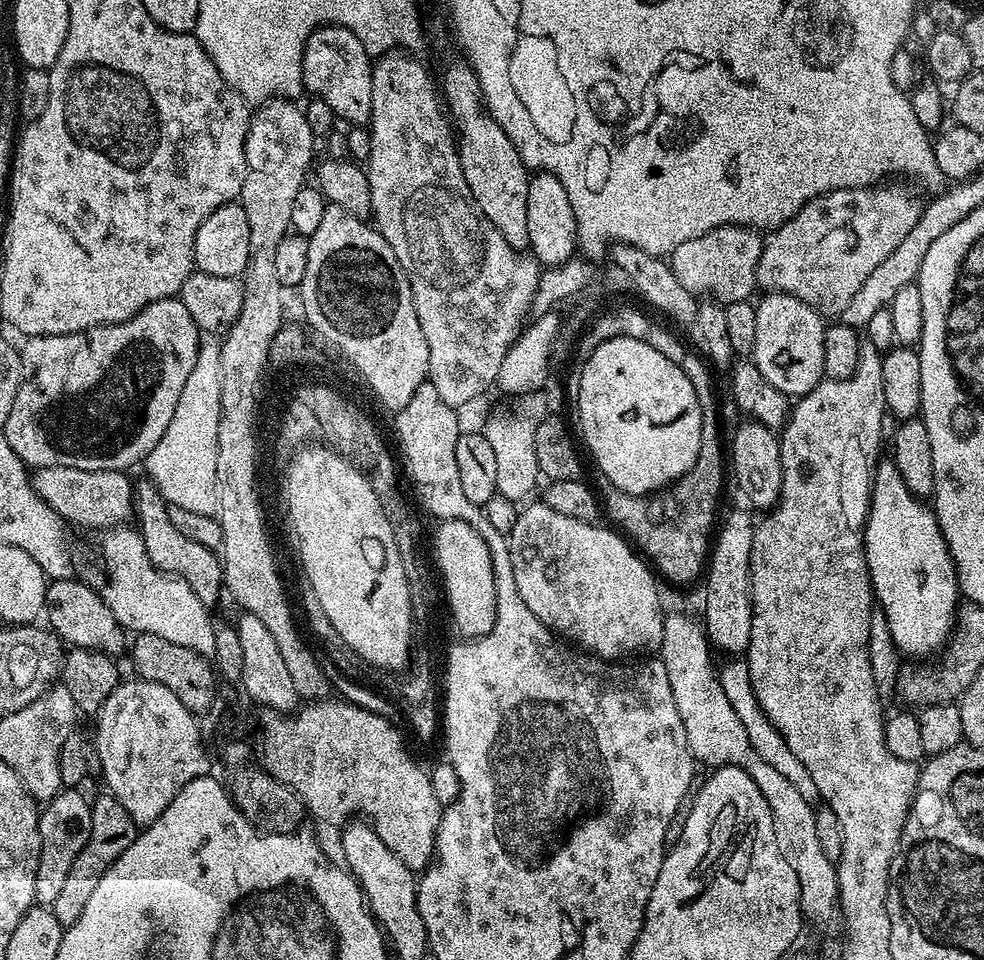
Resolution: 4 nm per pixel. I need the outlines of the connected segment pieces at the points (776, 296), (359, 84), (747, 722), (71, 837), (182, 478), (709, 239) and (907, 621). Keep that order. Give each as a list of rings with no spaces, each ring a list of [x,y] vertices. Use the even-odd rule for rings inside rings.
[[[770,292],[761,297],[756,304],[758,338],[754,338],[751,359],[770,386],[778,386],[790,398],[805,396],[825,379],[822,366],[825,321],[806,302],[785,292]]]
[[[329,22],[312,31],[304,47],[304,87],[313,97],[324,100],[341,121],[349,120],[349,125],[364,126],[372,118],[372,66],[373,61],[362,42],[358,42],[350,30]]]
[[[740,658],[729,660],[732,661],[725,668],[719,669],[720,685],[722,690],[726,690],[726,698],[730,698],[730,706],[734,706],[734,714],[738,714],[742,726],[746,726],[746,738],[750,738],[750,746],[754,746],[754,750],[758,750],[758,758],[762,758],[762,762],[770,762],[770,766],[774,766],[774,770],[778,770],[778,774],[782,774],[782,778],[786,778],[786,782],[790,782],[790,786],[794,786],[794,790],[798,790],[802,798],[815,801],[816,787],[806,766],[802,766],[802,762],[798,762],[798,758],[790,754],[790,746],[786,746],[782,734],[768,721],[766,714],[758,706],[758,698],[754,698],[754,686],[750,682],[747,663]]]
[[[64,788],[53,800],[47,801],[40,812],[40,825],[38,826],[40,853],[38,854],[38,870],[34,878],[34,894],[37,905],[51,906],[54,898],[58,898],[58,894],[66,883],[66,877],[70,875],[70,866],[74,863],[74,858],[78,858],[82,846],[86,846],[86,838],[90,838],[90,810],[92,805],[89,797],[84,797],[82,793],[83,791],[75,788]]]
[[[201,339],[198,362],[182,386],[178,406],[166,434],[158,438],[158,446],[146,458],[147,479],[155,484],[164,503],[195,510],[197,514],[216,515],[218,486],[216,485],[216,455],[218,454],[218,422],[222,402],[222,354],[215,339]]]
[[[727,224],[673,248],[670,265],[674,277],[686,290],[700,298],[715,298],[727,306],[749,299],[751,292],[757,291],[756,271],[763,249],[764,240],[759,231],[742,224]]]
[[[884,458],[880,465],[875,465],[868,521],[864,524],[864,553],[872,579],[875,603],[888,619],[896,651],[905,657],[928,656],[936,651],[939,653],[947,645],[956,626],[958,601],[962,596],[960,585],[956,583],[956,567],[940,523],[936,521],[935,511],[924,504],[927,503],[921,497],[906,490],[906,482],[902,482],[891,459]]]

